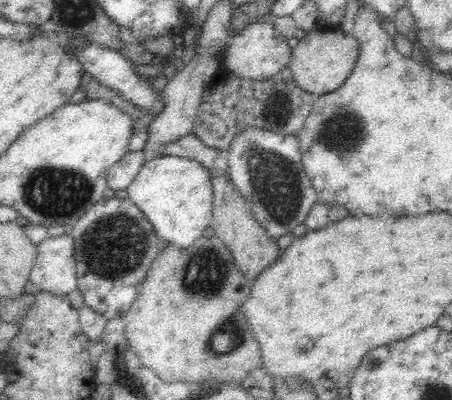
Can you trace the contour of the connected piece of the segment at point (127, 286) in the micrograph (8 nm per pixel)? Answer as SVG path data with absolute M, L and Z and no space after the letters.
M102 198L97 201L71 228L74 240L74 259L77 273L77 289L84 298L84 305L99 312L106 321L123 317L140 291L152 262L158 257L159 237L146 216L136 208L130 198Z

